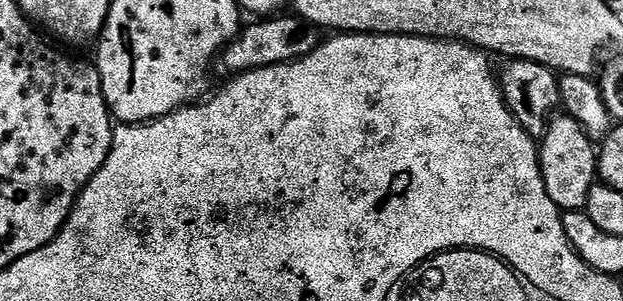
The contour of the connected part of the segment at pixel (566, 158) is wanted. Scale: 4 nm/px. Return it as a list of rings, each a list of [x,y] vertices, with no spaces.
[[[567,115],[553,116],[548,122],[548,130],[539,138],[540,174],[546,183],[546,195],[562,211],[580,211],[588,204],[590,187],[598,173],[598,153],[587,131]]]

